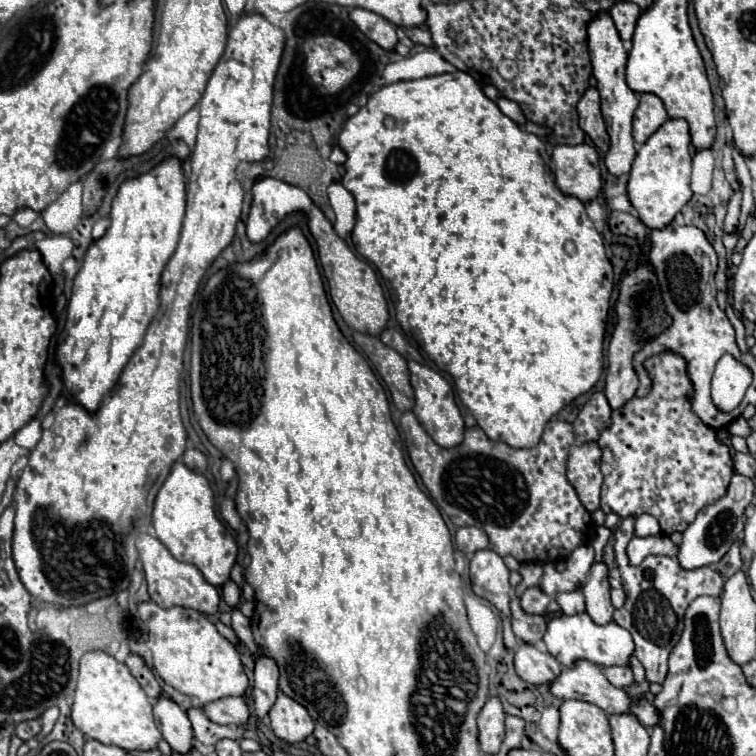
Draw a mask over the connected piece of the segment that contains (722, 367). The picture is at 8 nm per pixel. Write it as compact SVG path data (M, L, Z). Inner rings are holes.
M725 354L715 368L713 382L711 382L711 398L719 410L733 410L737 408L752 382L752 372L743 362L737 362L731 354ZM739 370L745 374L739 374Z

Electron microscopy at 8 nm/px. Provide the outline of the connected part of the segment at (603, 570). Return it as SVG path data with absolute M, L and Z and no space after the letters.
M603 562L593 564L589 572L589 580L583 586L583 596L587 604L587 614L597 622L599 626L605 626L613 620L613 604L609 598L609 572Z

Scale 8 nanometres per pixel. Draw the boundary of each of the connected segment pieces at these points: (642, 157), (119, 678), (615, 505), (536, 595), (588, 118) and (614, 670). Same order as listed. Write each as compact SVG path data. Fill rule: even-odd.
M667 120L637 152L635 162L629 172L627 194L631 206L637 210L639 220L651 228L661 230L667 226L677 212L691 200L693 192L689 188L691 176L691 138L685 120Z
M87 652L81 658L71 718L83 736L111 746L121 746L127 752L153 750L161 740L161 732L153 718L153 704L145 690L141 690L125 664L105 652Z
M667 350L647 358L643 366L651 378L649 394L645 398L631 398L623 408L615 410L611 416L611 426L607 426L597 440L603 452L601 472L605 476L601 488L601 510L605 514L615 512L619 518L651 514L657 518L663 534L671 536L675 532L685 532L701 508L725 496L725 490L735 474L733 458L729 446L719 440L717 432L693 414L693 382L687 372L687 362L679 354Z
M533 586L533 588L527 588L523 594L521 594L521 598L519 598L519 602L521 602L521 608L527 612L527 614L545 614L545 610L547 610L547 606L549 606L549 596L545 596L537 586Z
M589 88L583 94L581 102L577 104L577 114L581 130L591 138L595 148L605 154L609 150L609 136L599 110L599 92L595 88Z
M611 666L611 668L603 668L603 674L617 688L625 688L625 686L633 684L633 672L631 672L631 668Z

